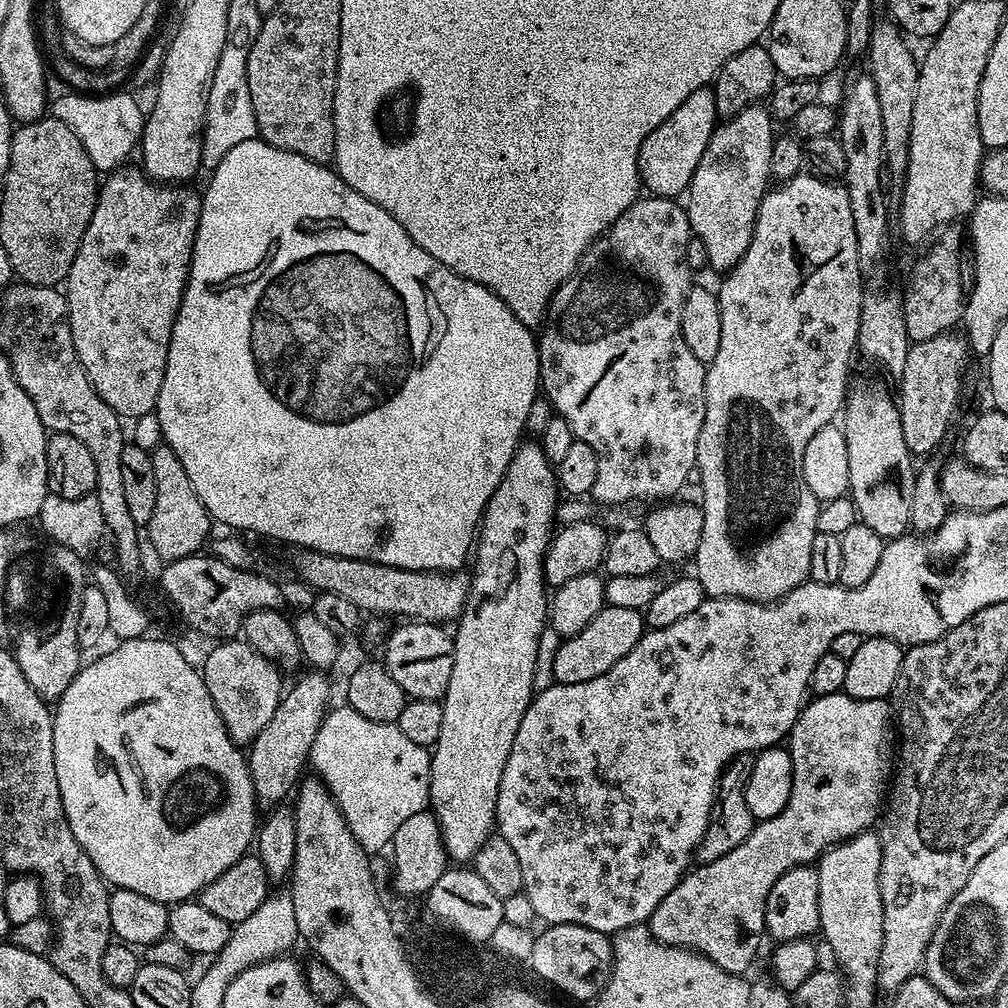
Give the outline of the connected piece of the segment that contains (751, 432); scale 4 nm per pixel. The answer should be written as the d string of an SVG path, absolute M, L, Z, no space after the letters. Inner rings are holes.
M801 174L791 176L779 186L781 188L773 187L765 192L750 246L746 254L742 254L740 261L728 269L723 277L724 285L718 288L722 314L722 343L718 346L714 362L706 365L704 373L704 421L698 434L695 466L698 476L700 472L700 492L704 495L704 521L702 542L698 542L698 550L694 557L694 575L702 582L709 597L737 596L740 600L753 600L756 604L770 604L773 600L781 600L786 594L790 594L790 590L809 579L810 546L817 534L816 519L820 513L821 501L816 499L810 486L806 486L804 481L804 451L806 446L810 446L810 438L814 438L814 434L822 430L822 426L833 423L841 415L844 401L850 391L848 363L852 360L852 352L854 356L857 351L856 335L865 294L865 289L860 288L862 273L858 238L854 238L854 214L850 214L850 198L843 183L833 182L815 174Z

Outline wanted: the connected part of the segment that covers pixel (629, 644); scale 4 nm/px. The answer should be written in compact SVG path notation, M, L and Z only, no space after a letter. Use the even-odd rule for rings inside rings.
M623 606L604 607L578 634L561 639L560 648L554 654L553 681L558 684L590 682L590 678L598 678L598 674L606 674L606 670L610 670L610 666L614 666L614 662L622 662L622 658L626 658L626 654L630 654L630 650L634 650L634 646L638 646L645 631L643 611L625 610Z

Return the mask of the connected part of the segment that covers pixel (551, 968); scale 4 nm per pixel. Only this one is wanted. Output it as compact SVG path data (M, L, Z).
M576 923L547 925L539 935L533 937L530 958L536 960L536 972L560 991L576 1000L592 1001L599 997L608 981L613 964L613 948L611 937L602 931L592 930Z

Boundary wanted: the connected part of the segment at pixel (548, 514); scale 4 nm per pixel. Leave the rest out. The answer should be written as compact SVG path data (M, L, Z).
M521 443L517 448L498 490L490 498L490 502L484 511L484 518L478 529L478 543L474 548L474 560L476 556L476 573L473 571L468 585L468 601L464 603L464 610L458 617L455 625L454 639L454 670L450 670L450 682L446 686L442 697L444 709L442 710L442 731L438 734L438 742L431 749L431 772L429 774L429 801L430 811L440 824L440 833L444 839L444 850L448 853L448 859L452 862L475 861L478 850L493 835L496 823L496 803L498 802L498 790L502 782L502 770L506 770L506 758L510 758L510 750L514 746L514 734L518 734L518 722L522 722L522 714L526 714L528 704L532 701L534 689L534 670L536 669L536 655L538 654L538 642L544 633L548 620L550 596L544 583L544 554L552 543L554 527L558 520L558 485L556 483L556 469L546 458L546 454L540 449L539 443Z

